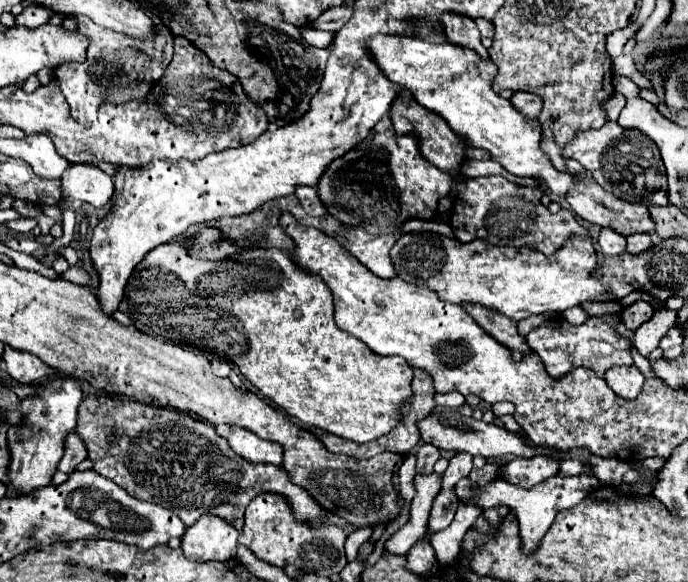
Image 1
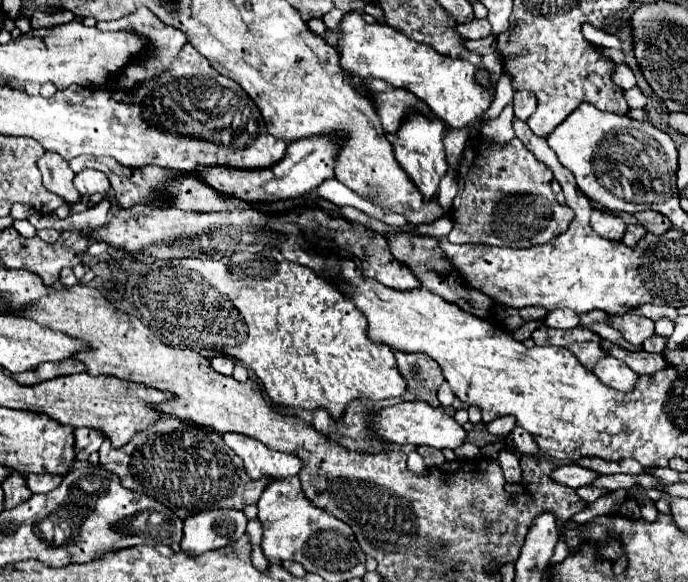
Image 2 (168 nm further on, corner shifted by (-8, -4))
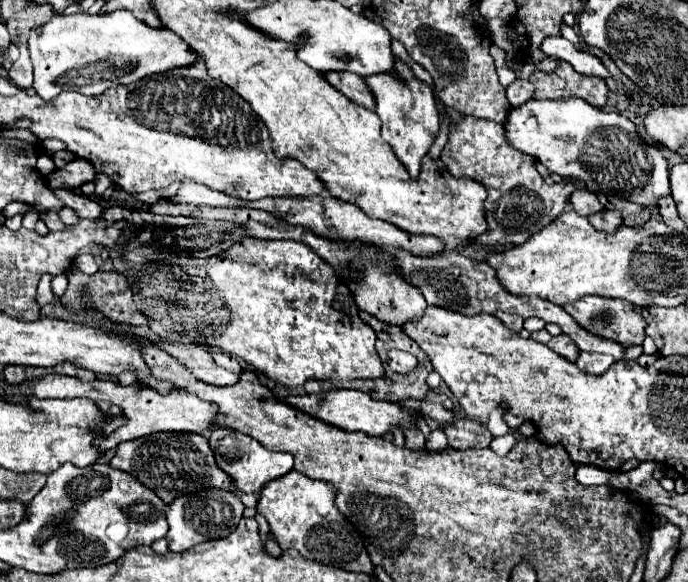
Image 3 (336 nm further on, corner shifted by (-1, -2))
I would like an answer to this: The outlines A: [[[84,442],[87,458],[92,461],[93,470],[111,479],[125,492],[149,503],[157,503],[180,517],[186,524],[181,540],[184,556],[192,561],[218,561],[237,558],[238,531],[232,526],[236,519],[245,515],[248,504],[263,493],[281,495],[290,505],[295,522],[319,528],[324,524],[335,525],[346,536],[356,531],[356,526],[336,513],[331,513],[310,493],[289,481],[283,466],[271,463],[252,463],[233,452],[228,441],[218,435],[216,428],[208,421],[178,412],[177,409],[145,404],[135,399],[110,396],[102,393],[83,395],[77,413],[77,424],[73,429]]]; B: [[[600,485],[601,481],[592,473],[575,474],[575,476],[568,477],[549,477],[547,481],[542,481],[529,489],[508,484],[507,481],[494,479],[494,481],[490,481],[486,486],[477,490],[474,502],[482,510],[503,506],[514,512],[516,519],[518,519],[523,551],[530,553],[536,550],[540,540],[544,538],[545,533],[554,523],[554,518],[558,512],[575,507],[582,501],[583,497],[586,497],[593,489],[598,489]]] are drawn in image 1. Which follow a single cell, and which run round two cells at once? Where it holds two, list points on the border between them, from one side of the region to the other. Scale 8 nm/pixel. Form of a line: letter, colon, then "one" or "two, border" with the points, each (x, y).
A: two, border (231, 524), (217, 516), (203, 515), (193, 524), (187, 526)
B: one

